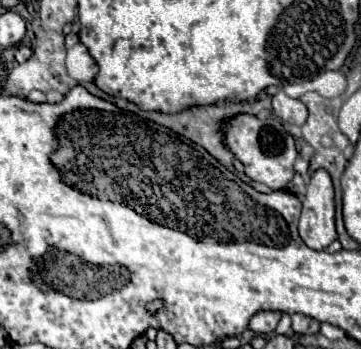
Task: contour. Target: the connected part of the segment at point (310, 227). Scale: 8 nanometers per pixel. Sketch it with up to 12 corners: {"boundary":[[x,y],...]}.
{"boundary":[[323,168],[307,184],[299,236],[313,250],[337,238],[333,184]]}

